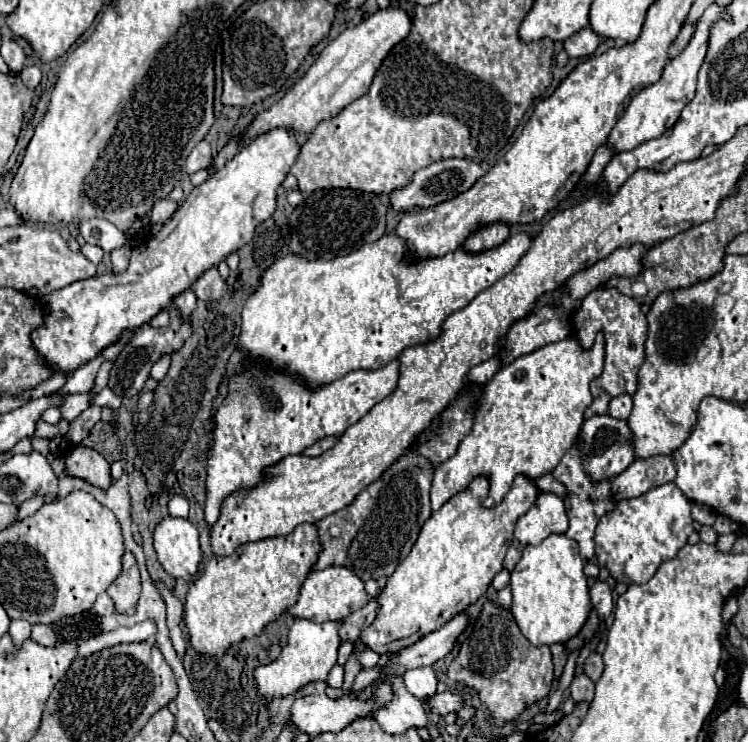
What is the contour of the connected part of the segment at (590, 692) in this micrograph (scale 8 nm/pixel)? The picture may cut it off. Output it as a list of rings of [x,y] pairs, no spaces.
[[[586,674],[574,676],[574,680],[570,684],[570,696],[574,702],[580,702],[580,700],[590,702],[594,696],[594,682]]]

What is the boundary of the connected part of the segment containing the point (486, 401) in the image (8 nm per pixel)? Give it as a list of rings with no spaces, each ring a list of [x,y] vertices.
[[[598,334],[598,340],[594,348],[582,352],[580,344],[574,338],[566,338],[554,344],[548,344],[540,350],[534,350],[526,356],[516,358],[514,362],[500,368],[486,384],[482,398],[478,402],[478,408],[474,410],[474,426],[470,434],[460,442],[454,456],[444,460],[434,470],[430,500],[432,510],[440,510],[442,504],[446,504],[456,492],[466,490],[468,484],[476,476],[484,476],[490,482],[490,492],[482,500],[484,508],[494,508],[502,502],[502,498],[508,494],[512,482],[516,476],[526,476],[530,480],[536,480],[548,472],[552,472],[558,466],[558,460],[562,458],[562,452],[574,444],[574,440],[580,434],[580,426],[584,422],[584,410],[592,402],[592,394],[588,390],[590,380],[602,372],[604,364],[604,348],[602,348],[602,334]]]

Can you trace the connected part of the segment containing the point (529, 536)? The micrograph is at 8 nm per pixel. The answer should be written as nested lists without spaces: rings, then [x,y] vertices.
[[[540,492],[532,508],[516,522],[514,536],[520,546],[540,544],[550,534],[564,534],[568,528],[562,498],[556,494]]]

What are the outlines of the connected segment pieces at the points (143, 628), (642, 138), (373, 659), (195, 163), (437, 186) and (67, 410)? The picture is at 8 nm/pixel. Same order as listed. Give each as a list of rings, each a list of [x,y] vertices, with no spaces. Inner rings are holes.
[[[146,620],[140,622],[136,626],[130,628],[116,628],[112,632],[102,632],[98,638],[102,642],[102,650],[122,644],[122,642],[140,642],[146,638],[152,638],[156,634],[156,622],[154,620]]]
[[[712,4],[706,8],[706,12],[702,14],[698,26],[696,26],[696,32],[690,40],[690,44],[672,60],[668,60],[668,64],[664,66],[664,72],[662,72],[662,78],[644,88],[642,92],[638,92],[626,114],[618,120],[618,124],[614,126],[610,138],[606,144],[610,144],[616,152],[624,152],[624,150],[630,150],[630,148],[636,148],[638,144],[646,142],[646,140],[652,140],[652,138],[658,138],[662,136],[668,128],[672,128],[682,112],[682,108],[694,98],[696,94],[696,82],[698,82],[698,70],[704,62],[704,56],[706,56],[706,50],[708,50],[708,40],[710,40],[710,28],[718,22],[718,20],[730,20],[730,14],[728,14],[728,6],[722,6],[722,4]]]
[[[354,646],[354,656],[358,658],[362,670],[370,670],[370,668],[374,668],[374,666],[378,664],[378,660],[380,660],[380,656],[378,656],[374,650],[370,650],[370,648],[366,648],[366,650],[358,650],[358,646]]]
[[[206,140],[198,142],[196,148],[190,152],[190,156],[186,158],[186,164],[184,164],[184,170],[186,174],[194,174],[202,168],[208,168],[212,164],[212,152],[210,152],[210,144]]]
[[[446,158],[446,160],[438,160],[422,170],[418,170],[412,178],[412,184],[402,188],[402,190],[394,190],[390,194],[390,202],[392,202],[392,208],[394,210],[412,210],[412,208],[430,208],[430,206],[436,206],[444,200],[450,200],[454,196],[458,196],[460,192],[466,192],[480,176],[484,174],[484,170],[468,160],[468,158]]]
[[[72,394],[72,396],[68,396],[66,400],[64,400],[64,404],[62,404],[62,418],[64,420],[68,420],[68,422],[72,422],[72,420],[76,420],[86,408],[90,406],[90,398],[82,398],[80,394]]]

